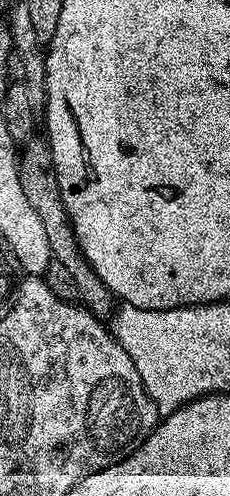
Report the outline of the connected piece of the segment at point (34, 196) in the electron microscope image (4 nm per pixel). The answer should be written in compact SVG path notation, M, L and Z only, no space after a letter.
M34 134L24 141L19 148L17 169L19 170L19 182L23 185L23 194L27 197L27 202L31 202L31 206L35 206L35 210L39 210L39 218L43 218L43 226L47 229L47 242L51 242L51 250L55 259L64 262L71 269L71 274L75 274L80 303L88 308L94 316L108 317L114 311L115 297L108 286L93 273L93 267L85 261L85 256L77 247L75 230L69 221L69 209L63 206L59 182L53 169L48 139Z

